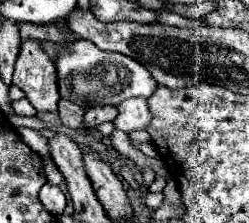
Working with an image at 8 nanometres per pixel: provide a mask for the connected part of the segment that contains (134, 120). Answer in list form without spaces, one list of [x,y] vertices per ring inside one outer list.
[[[138,97],[138,99],[126,99],[118,105],[120,115],[114,119],[116,129],[124,131],[124,133],[132,133],[132,131],[140,131],[146,129],[150,123],[150,109],[148,109],[148,101]]]

